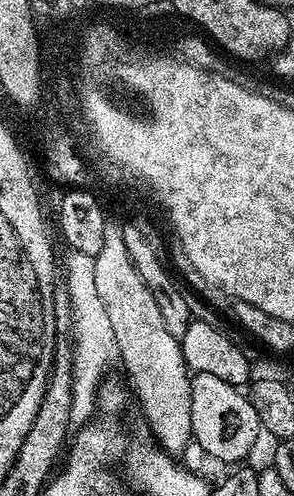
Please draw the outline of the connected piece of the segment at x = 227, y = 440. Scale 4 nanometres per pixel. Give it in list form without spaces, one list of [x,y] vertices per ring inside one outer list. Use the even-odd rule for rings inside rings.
[[[197,373],[190,380],[190,392],[192,393],[192,413],[190,414],[190,420],[192,421],[192,439],[198,447],[206,455],[211,455],[214,459],[219,459],[222,463],[234,463],[230,465],[238,465],[243,461],[249,460],[246,459],[250,455],[250,450],[258,443],[258,435],[262,431],[262,422],[258,420],[258,414],[256,409],[252,409],[249,398],[239,388],[232,386],[228,381],[220,381],[220,377],[212,377],[212,373]]]

